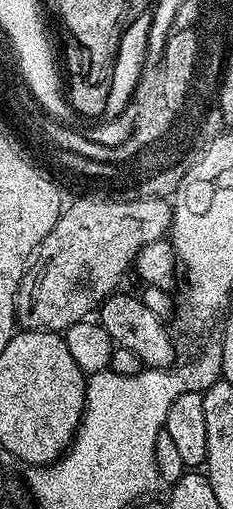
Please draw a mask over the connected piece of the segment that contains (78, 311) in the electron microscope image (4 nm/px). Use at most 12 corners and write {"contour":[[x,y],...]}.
{"contour":[[79,198],[31,255],[22,329],[90,319],[170,201]]}

